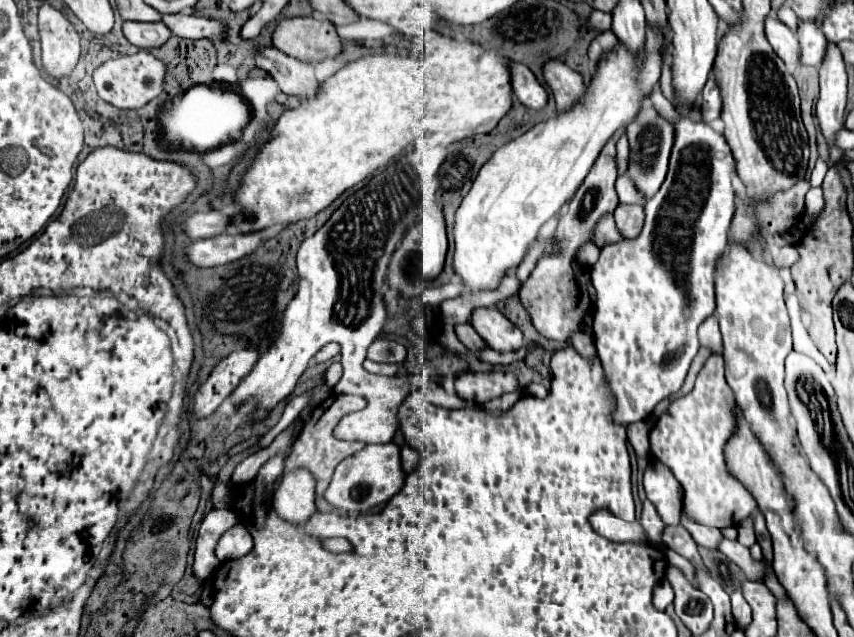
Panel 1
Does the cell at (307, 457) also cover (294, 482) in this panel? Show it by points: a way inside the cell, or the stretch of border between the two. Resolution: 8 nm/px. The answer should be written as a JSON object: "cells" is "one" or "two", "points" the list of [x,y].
{"cells":"two","points":[[285,474],[289,474],[291,471],[294,471],[295,469],[309,470],[315,480],[315,495],[318,500]]}

